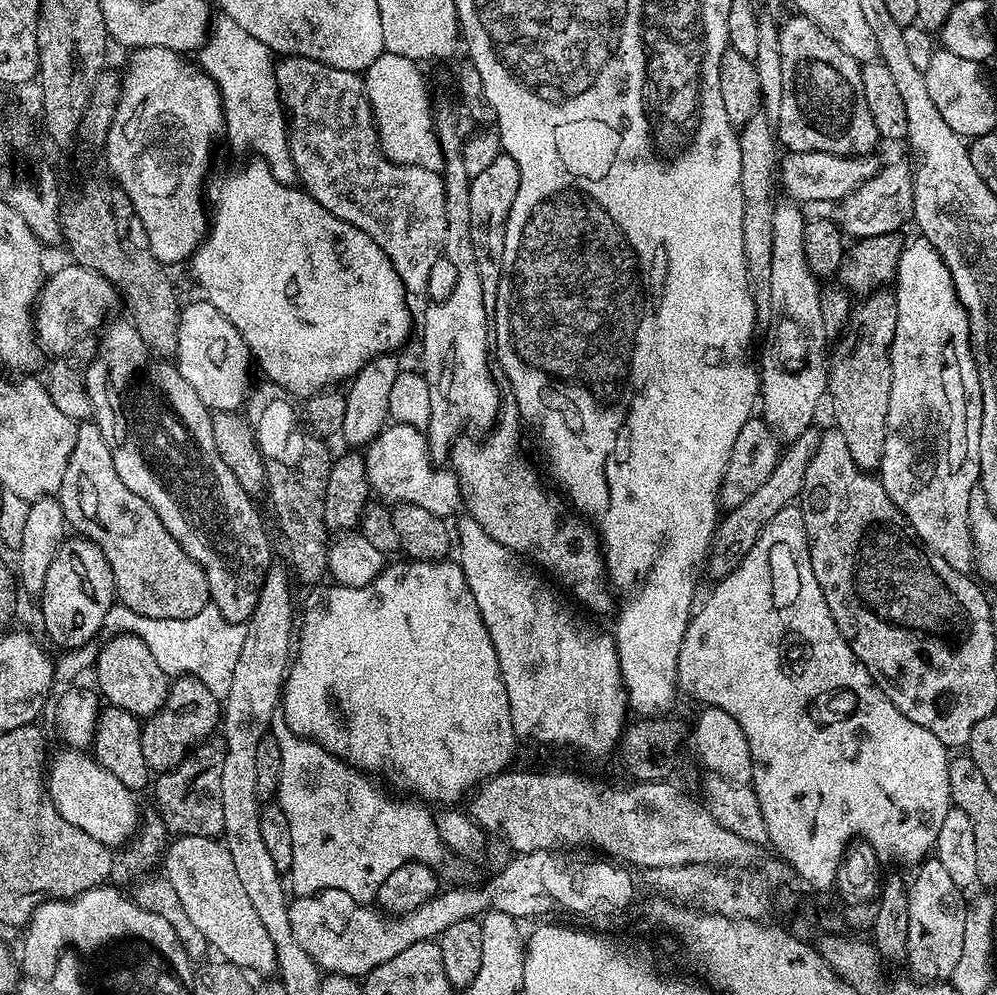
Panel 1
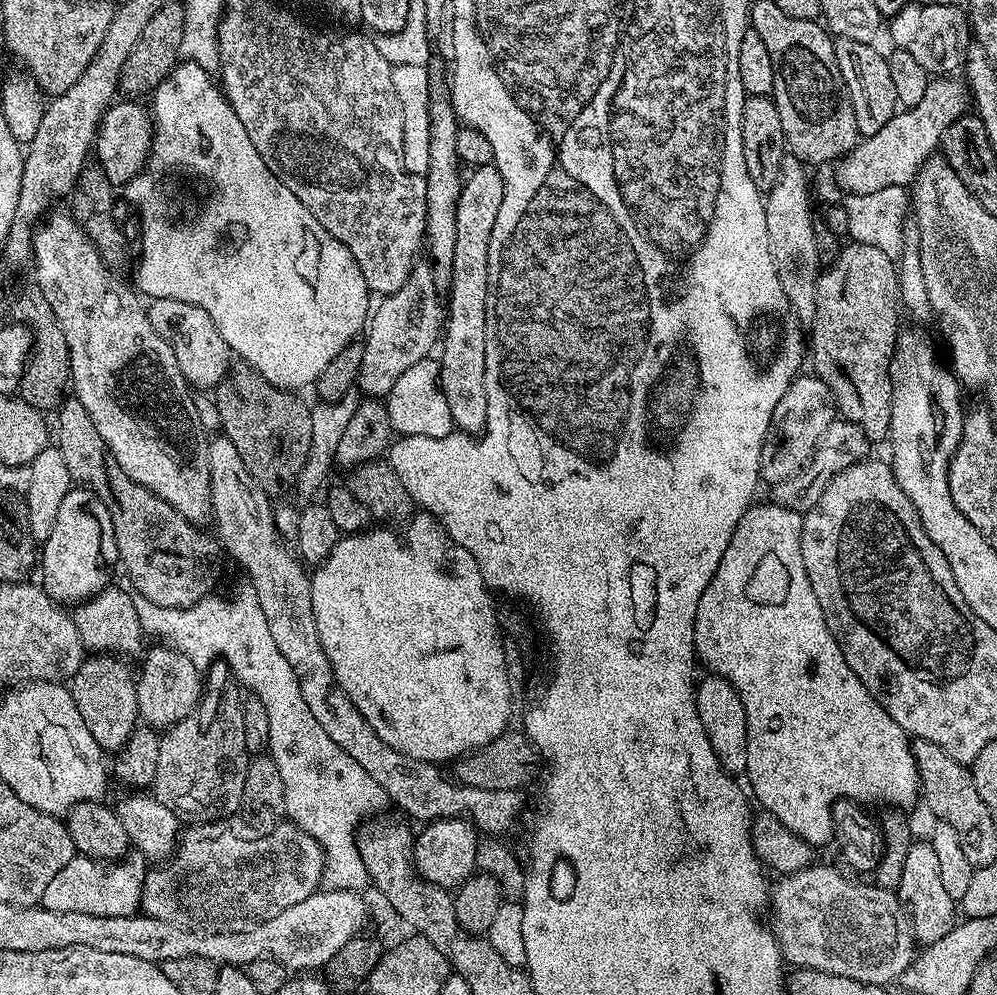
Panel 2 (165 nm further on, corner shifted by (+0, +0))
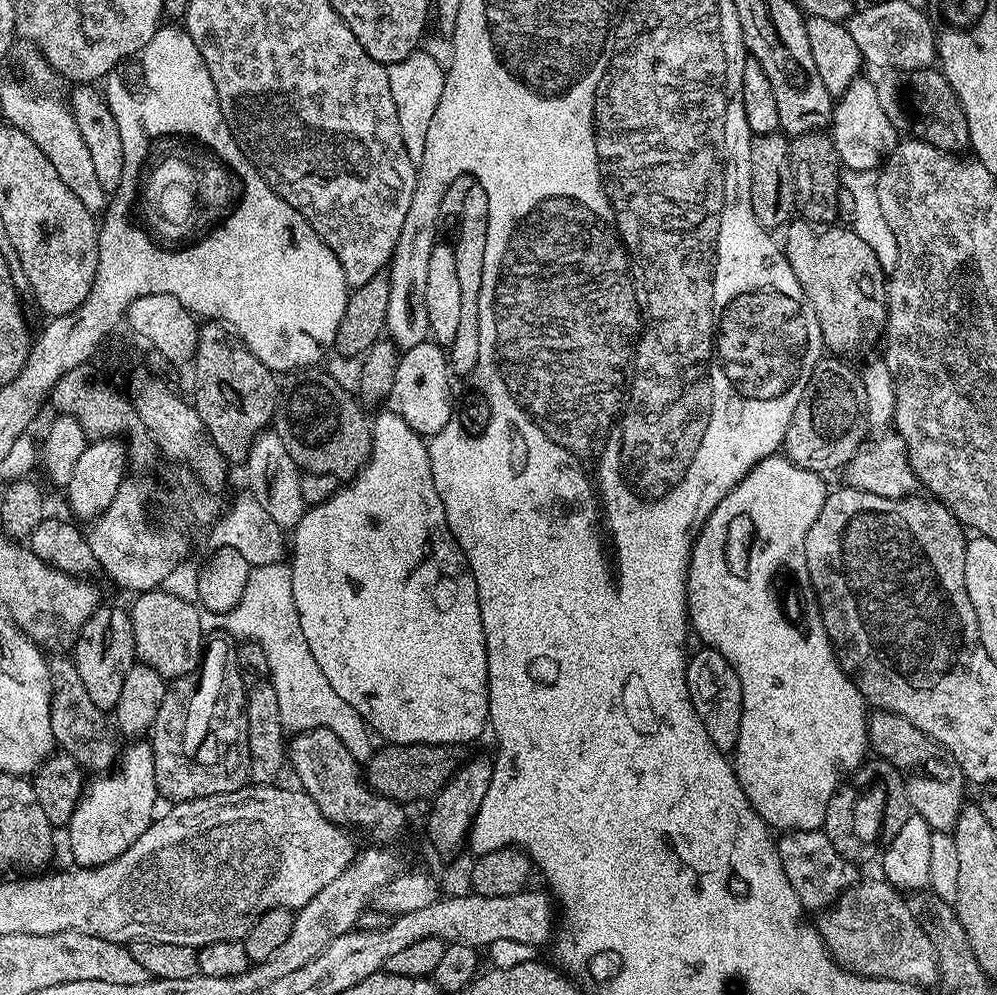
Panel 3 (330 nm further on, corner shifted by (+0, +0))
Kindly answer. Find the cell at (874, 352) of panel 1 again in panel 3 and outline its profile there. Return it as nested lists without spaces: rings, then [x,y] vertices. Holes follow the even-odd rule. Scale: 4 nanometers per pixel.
[[[796,218],[787,225],[782,247],[784,257],[790,262],[790,270],[794,270],[794,278],[802,286],[814,314],[818,318],[818,326],[822,330],[825,349],[832,354],[852,352],[860,344],[864,336],[864,328],[871,324],[883,325],[886,320],[886,304],[876,297],[876,292],[883,293],[886,288],[886,272],[880,267],[878,258],[862,238],[848,226],[828,226],[821,230],[808,220]]]

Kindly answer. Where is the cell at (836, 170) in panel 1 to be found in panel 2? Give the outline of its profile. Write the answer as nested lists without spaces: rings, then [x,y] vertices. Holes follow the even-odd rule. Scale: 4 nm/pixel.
[[[954,76],[931,79],[918,106],[897,111],[877,134],[861,139],[851,152],[841,157],[836,176],[842,192],[872,194],[887,186],[911,185],[921,165],[937,151],[945,130],[969,109],[969,89],[961,79],[956,79]]]

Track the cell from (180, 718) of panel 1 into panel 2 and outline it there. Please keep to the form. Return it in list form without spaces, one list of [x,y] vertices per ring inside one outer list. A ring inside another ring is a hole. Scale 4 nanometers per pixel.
[[[167,646],[156,647],[160,648],[149,647],[143,653],[144,665],[140,672],[138,668],[136,697],[140,720],[149,728],[167,730],[189,716],[199,704],[202,695],[202,672],[194,666],[194,662],[190,662],[190,658],[186,658],[186,654]]]

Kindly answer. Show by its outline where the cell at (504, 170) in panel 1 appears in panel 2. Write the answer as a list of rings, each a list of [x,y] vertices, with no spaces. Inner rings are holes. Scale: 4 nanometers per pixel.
[[[495,163],[471,169],[457,200],[452,289],[448,292],[446,319],[442,324],[442,343],[438,348],[440,385],[450,406],[450,418],[459,431],[480,434],[486,422],[486,294],[488,293],[488,251],[494,218],[502,206],[504,183]]]

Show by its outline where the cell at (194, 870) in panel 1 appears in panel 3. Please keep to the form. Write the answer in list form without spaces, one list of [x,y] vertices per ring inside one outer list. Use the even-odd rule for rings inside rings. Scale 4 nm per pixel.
[[[53,655],[48,663],[52,688],[51,732],[54,734],[57,747],[74,757],[80,763],[81,768],[92,774],[107,773],[118,760],[117,733],[110,723],[109,713],[103,708],[94,706],[94,701],[90,699],[90,693],[86,691],[82,677],[78,674],[75,661],[71,657],[64,656],[67,655]]]

